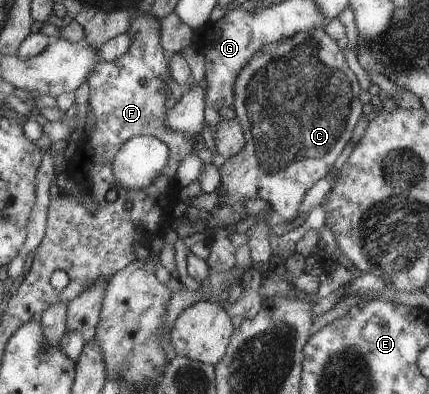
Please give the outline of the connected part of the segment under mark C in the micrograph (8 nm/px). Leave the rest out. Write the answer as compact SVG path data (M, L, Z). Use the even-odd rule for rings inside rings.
M317 26L317 28L299 32L290 38L283 38L281 41L275 42L275 44L267 44L267 46L263 46L249 64L243 68L243 71L235 84L235 102L233 110L235 111L239 122L241 122L244 127L246 148L243 148L243 151L239 155L227 160L225 165L220 168L220 178L222 181L220 186L220 198L223 204L212 213L211 220L208 222L209 228L207 229L211 232L211 230L215 228L215 232L211 232L210 240L207 241L211 252L209 258L205 261L208 264L210 273L219 274L219 272L231 270L233 269L233 266L235 266L235 252L237 252L238 248L233 244L231 234L234 234L233 228L235 228L235 224L239 224L239 222L245 220L245 218L249 216L249 210L245 208L245 199L264 199L274 207L275 216L278 220L295 221L297 216L299 216L299 210L301 210L301 204L303 204L305 196L311 188L315 187L315 184L319 183L319 180L327 177L327 174L331 172L337 158L339 158L341 152L348 146L349 140L353 138L353 130L355 130L357 122L363 117L363 102L359 100L359 96L361 96L361 84L359 84L359 78L357 78L357 74L349 68L347 58L342 56L345 52L342 52L341 48L339 48L337 40L333 40L324 29L323 26Z

